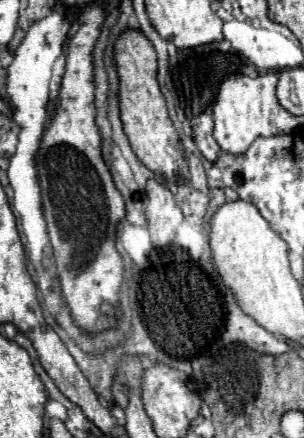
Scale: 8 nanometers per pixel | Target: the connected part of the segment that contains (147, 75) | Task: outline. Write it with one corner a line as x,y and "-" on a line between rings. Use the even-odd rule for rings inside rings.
126,29
116,39
112,59
114,59
118,81
120,81
120,91
118,91
120,119
122,119
124,133
132,145
132,151
150,171
160,173
170,181
176,179
176,173
180,171
180,165
182,165
180,159
184,157
184,149
168,117
166,101
156,81
156,51
150,39
138,29

